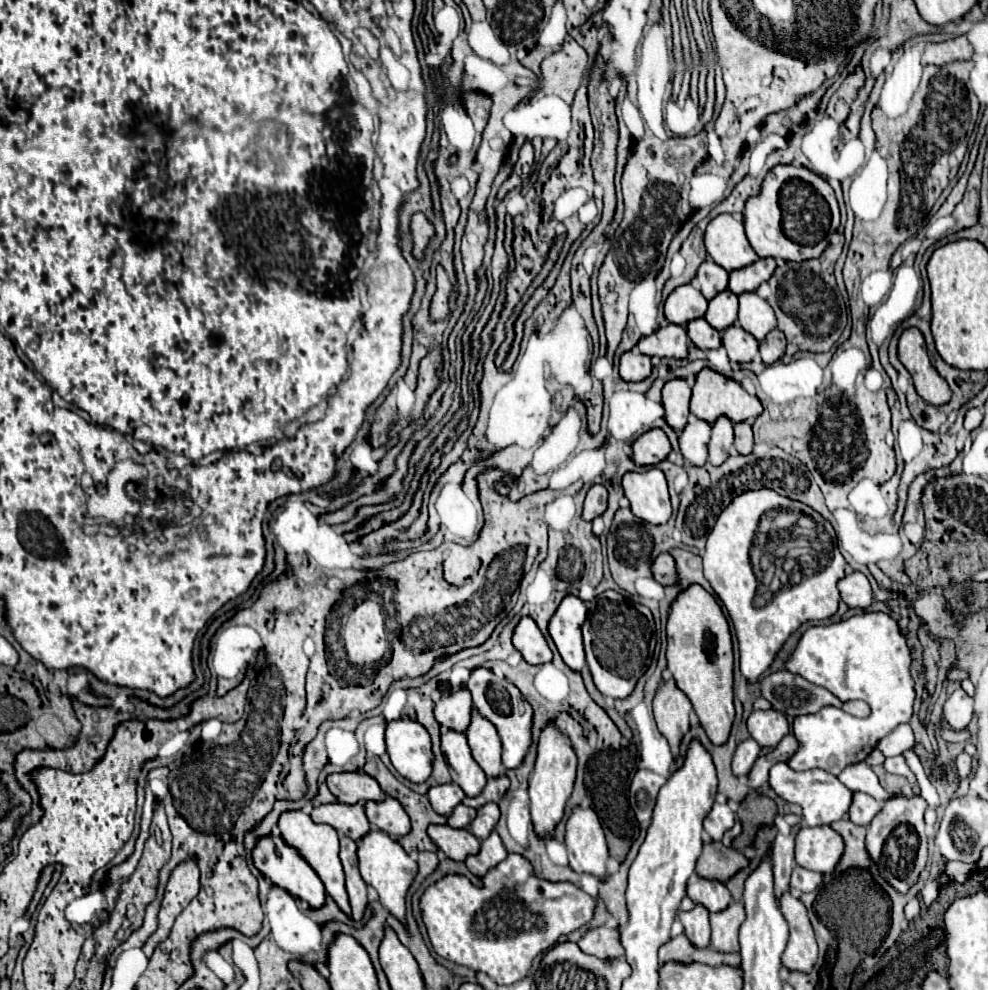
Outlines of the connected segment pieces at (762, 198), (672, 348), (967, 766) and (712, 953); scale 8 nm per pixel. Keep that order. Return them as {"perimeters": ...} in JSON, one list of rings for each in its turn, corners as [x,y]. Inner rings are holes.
{"perimeters":[[[[777,164],[765,176],[759,194],[747,198],[743,220],[757,256],[801,262],[821,256],[829,244],[829,230],[839,228],[839,206],[833,188],[821,176],[805,166]]],[[[669,322],[661,326],[651,336],[643,336],[637,344],[637,350],[647,356],[667,356],[667,358],[685,358],[687,356],[687,332],[683,326]]],[[[965,752],[957,754],[957,758],[955,758],[955,766],[957,766],[957,770],[959,770],[959,776],[961,776],[961,778],[963,778],[963,776],[967,776],[967,774],[969,774],[969,770],[971,770],[971,756],[967,756]]],[[[685,934],[671,938],[659,950],[659,962],[677,960],[677,962],[711,962],[711,966],[729,964],[739,968],[739,954],[719,954],[719,950],[711,950],[711,946],[697,948]]]]}

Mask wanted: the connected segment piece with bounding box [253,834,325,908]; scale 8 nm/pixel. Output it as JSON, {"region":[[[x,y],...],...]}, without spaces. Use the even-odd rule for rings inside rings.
{"region":[[[267,834],[267,836],[259,838],[255,848],[253,848],[253,864],[265,878],[269,878],[273,884],[285,888],[287,892],[299,896],[311,908],[321,908],[323,906],[323,902],[325,902],[323,882],[319,880],[315,870],[309,866],[309,862],[293,846],[287,846],[287,842],[283,842],[281,836]]]}

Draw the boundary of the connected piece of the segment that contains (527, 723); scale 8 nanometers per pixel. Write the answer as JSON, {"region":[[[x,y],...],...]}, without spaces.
{"region":[[[475,668],[469,676],[467,688],[473,696],[473,706],[489,720],[493,722],[493,726],[497,728],[501,742],[503,742],[503,766],[505,768],[517,768],[529,748],[531,742],[531,716],[533,710],[529,706],[529,702],[523,698],[523,694],[519,692],[519,688],[509,682],[507,678],[499,678],[493,670],[489,668]]]}

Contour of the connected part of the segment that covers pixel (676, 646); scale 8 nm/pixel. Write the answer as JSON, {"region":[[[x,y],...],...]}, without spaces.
{"region":[[[689,584],[671,602],[667,620],[667,668],[677,686],[689,696],[709,740],[723,744],[735,718],[731,634],[715,596],[699,584]]]}

